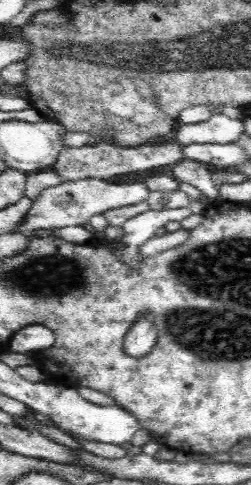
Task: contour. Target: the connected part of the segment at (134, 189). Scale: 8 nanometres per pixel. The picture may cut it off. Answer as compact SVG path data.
M83 178L75 181L63 181L62 183L45 188L33 200L31 209L17 228L16 234L29 235L38 229L66 228L66 226L83 226L89 222L94 214L103 214L112 208L122 206L134 206L138 202L147 200L151 190L146 183L132 181L130 183L111 183L104 179Z

